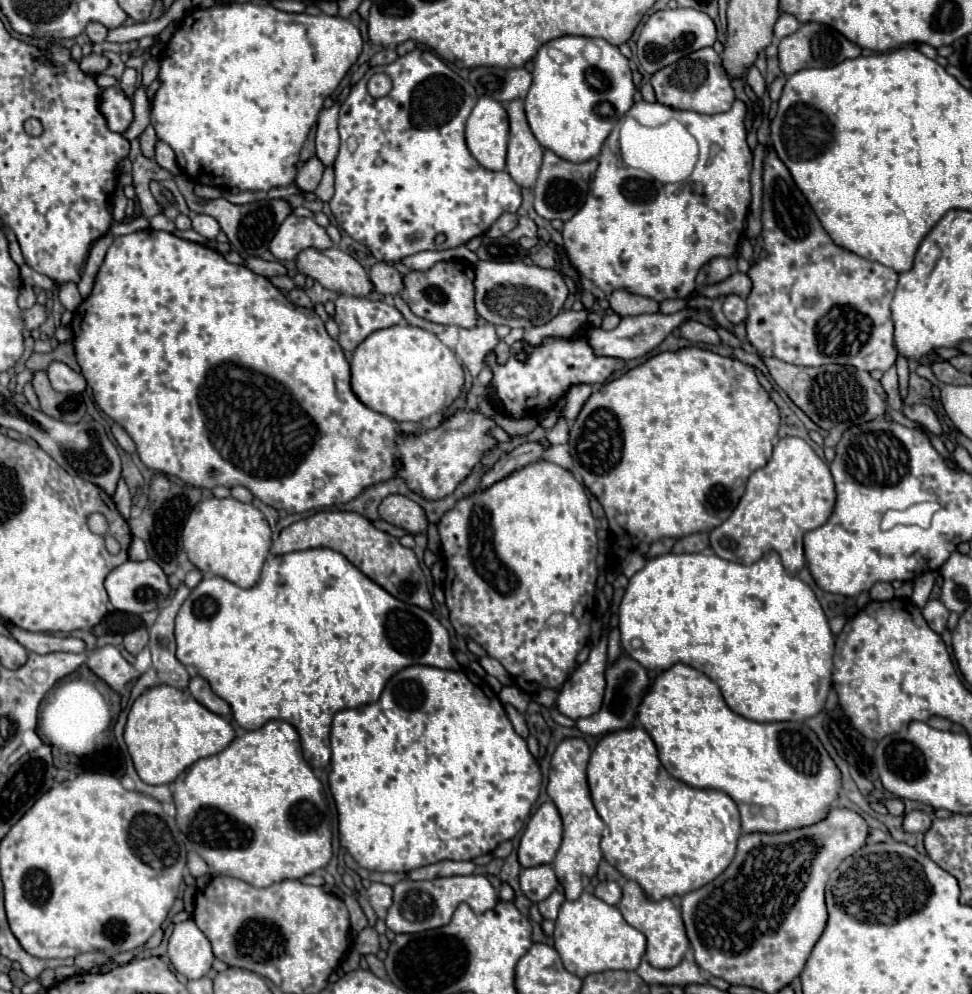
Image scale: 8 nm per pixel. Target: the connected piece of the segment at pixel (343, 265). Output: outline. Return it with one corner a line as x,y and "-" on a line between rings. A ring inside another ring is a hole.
306,248
296,258
296,266
298,272
318,280
322,286
334,292
366,298
374,290
362,264
338,248

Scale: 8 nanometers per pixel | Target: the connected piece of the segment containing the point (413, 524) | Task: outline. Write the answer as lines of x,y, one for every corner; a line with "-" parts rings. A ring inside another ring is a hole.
386,496
378,506
378,514
382,520
396,524
410,534
420,534
428,528
424,510
406,496

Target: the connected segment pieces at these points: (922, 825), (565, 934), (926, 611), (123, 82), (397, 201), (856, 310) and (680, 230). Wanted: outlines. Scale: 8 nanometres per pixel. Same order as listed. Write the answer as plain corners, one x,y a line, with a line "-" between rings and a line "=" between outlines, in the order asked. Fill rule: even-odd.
912,810
910,814
906,814
902,818
902,828
906,832
926,832
930,828
930,824
932,824
930,816
922,810
=
584,892
574,902
562,902
554,928
554,948
560,954
564,968
584,978
606,970
636,970
646,952
646,938
624,920
616,906
=
928,600
928,604
922,608
922,616
936,634
942,634
950,612
944,608
944,604
940,600
=
126,70
120,78
120,88
124,90
124,94
128,98
134,96
134,90
136,90
136,72
134,70
=
420,48
400,56
388,66
372,66
344,100
338,120
342,144
334,164
336,192
330,200
330,208
338,226
356,242
364,244
378,262
394,264
422,250
456,248
486,234
504,212
516,212
520,208
520,186
508,172
482,168
466,146
464,124
476,100
476,90
468,80
460,78
436,54
-
376,72
384,72
392,78
392,92
384,98
372,98
366,90
368,78
-
438,234
444,234
446,242
436,248
434,238
=
770,150
764,160
762,238
768,258
760,260
748,270
752,280
752,292
746,298
746,332
750,344
762,356
772,356
796,366
844,364
866,372
886,372
898,358
894,348
894,324
890,318
890,302
894,298
898,274
884,264
870,262
850,250
836,246
774,150
=
642,100
642,102
636,102
636,104
628,110
626,116
634,118
634,120
640,122
642,126
660,126
662,122
668,122
668,120
672,120
672,118
680,120
680,122
688,128
688,132
692,132
692,136
696,136
696,142
700,144
700,160
696,162
696,168
694,168
694,172
692,172
692,176
690,176
688,180
678,182
678,184
660,184
658,180
652,180
646,172
640,172
640,170
636,170
636,168
628,168
628,166
620,160
620,156
618,156
616,152
612,152
612,150
616,150
616,142
608,142
608,140
618,138
618,136
616,136
616,130
614,130
614,132
606,138
606,142
604,142
604,146
602,146
602,152
600,152
600,156
598,156
600,166
598,166
598,170
596,170
596,174
594,174
594,178
592,178
592,182
590,182
588,200
584,202
584,206
580,208
580,212
576,212
576,216
572,216
572,220
564,222
564,230
562,230
564,248
566,248
566,252
568,252
568,256
570,256
572,264
574,264
574,268
576,268
584,278
592,280
606,296
612,294
612,292
618,290
618,288
626,288
626,290
632,292
632,294
648,296
648,298
652,298
652,300
656,300
656,302
662,302
662,300
666,300
666,298
688,298
688,296
696,290
694,278
696,278
700,266
706,264
708,260
716,258
716,256
724,256
724,258
734,256
734,254
736,254
738,240
740,240
740,234
742,234
742,230
744,230
744,222
746,222
748,206
750,206
750,170
752,170
752,152
750,152
750,148
748,148
748,144
746,144
746,124
744,124
744,120
746,120
746,106
744,106
744,102
736,100
734,106
732,106
728,112
724,112
724,114
714,114
714,116
704,116
704,114
686,112
686,110
674,110
674,108
668,108
668,106
658,104
658,102
652,102
652,104
650,104
650,102
644,102
644,100

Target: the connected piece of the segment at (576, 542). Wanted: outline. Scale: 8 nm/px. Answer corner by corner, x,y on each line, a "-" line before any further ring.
538,460
534,464
528,464
516,472
512,472
508,478
496,482
494,486
490,486
484,492
474,492
470,496
466,496
464,500
460,500
452,510
448,510
442,516
442,528
438,524
438,532
442,534
442,556
446,550
446,572
448,572
448,560
450,560
450,572
448,572
448,580
446,580
446,606
450,610
450,622
454,626
454,630
460,636
470,636
472,640
476,640
486,652
488,656
496,658
512,678
524,678
528,682
536,682
540,688
560,688
570,676
572,672
578,668
578,652
586,646
590,636
590,624
592,622
592,604
594,604
594,588
596,588
596,578
598,578
598,568
596,568
596,554
598,554
598,542
596,542
596,520
590,512
590,504
586,498
586,492
582,488
580,482
576,482
576,478
548,462
548,460

